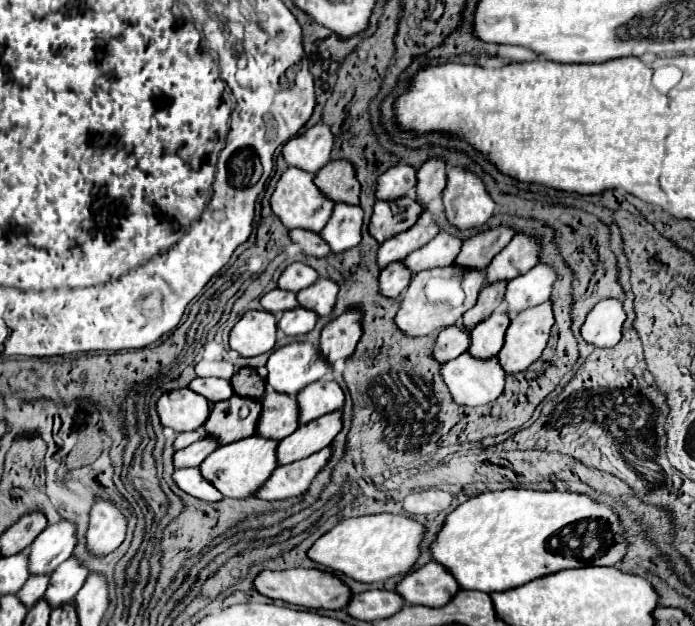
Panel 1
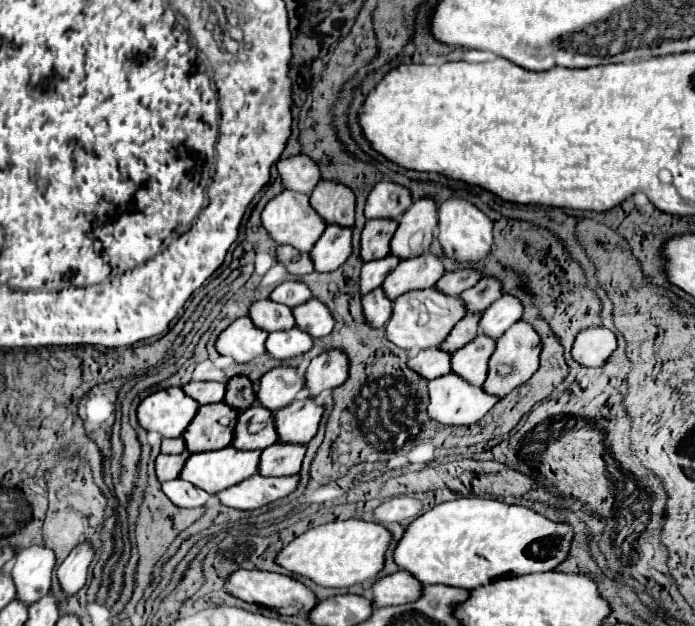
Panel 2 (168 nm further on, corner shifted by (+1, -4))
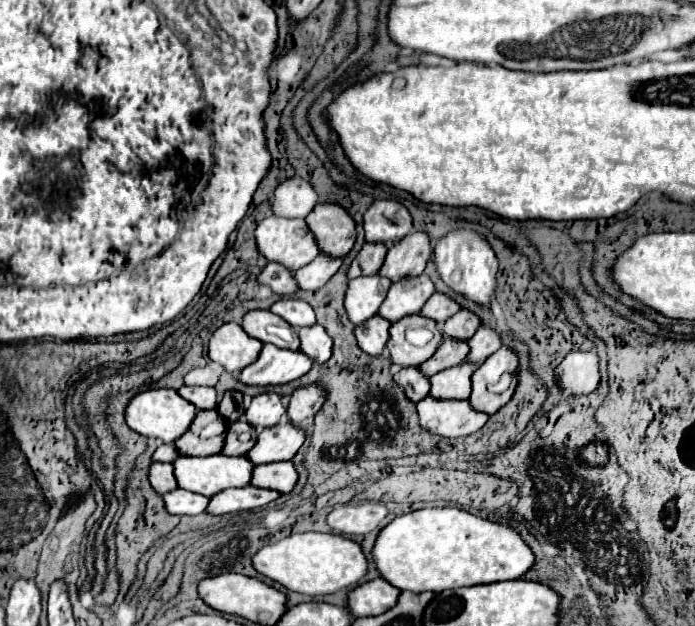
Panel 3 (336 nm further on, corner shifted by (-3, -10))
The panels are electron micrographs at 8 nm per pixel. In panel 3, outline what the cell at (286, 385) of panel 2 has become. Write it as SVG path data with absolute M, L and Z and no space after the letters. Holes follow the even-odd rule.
M261 393L253 397L249 409L245 411L245 419L253 427L263 429L263 427L277 425L283 413L285 413L285 405L277 393Z

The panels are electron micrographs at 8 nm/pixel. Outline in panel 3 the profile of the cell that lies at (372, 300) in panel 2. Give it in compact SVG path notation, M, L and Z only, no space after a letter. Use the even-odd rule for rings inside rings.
M375 315L367 323L355 327L355 339L357 339L357 345L361 347L361 351L371 357L379 357L389 339L389 327L391 327L391 323L387 323L387 319L379 317L379 315Z

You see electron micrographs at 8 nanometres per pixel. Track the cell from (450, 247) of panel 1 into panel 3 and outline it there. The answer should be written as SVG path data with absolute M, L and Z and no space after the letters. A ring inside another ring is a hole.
M427 275L403 279L399 283L393 283L387 299L379 307L379 317L397 323L399 319L407 315L415 315L421 311L425 301L435 293L435 285Z

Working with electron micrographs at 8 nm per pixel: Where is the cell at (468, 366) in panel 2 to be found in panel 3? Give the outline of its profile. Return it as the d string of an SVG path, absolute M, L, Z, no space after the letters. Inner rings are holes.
M459 363L447 371L439 371L429 379L431 391L429 395L435 399L469 399L471 395L471 375L475 365Z

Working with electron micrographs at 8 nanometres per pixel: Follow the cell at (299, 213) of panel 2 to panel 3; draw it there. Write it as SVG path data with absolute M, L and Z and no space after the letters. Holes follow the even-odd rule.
M267 217L255 229L257 251L267 259L275 261L289 271L297 271L311 263L317 255L317 243L303 219L281 219Z

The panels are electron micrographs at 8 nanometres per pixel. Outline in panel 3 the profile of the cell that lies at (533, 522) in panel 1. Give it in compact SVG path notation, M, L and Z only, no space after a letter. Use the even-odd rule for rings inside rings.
M459 507L405 513L383 527L371 549L381 579L407 591L445 591L519 579L535 563L533 551L511 527L475 517Z

